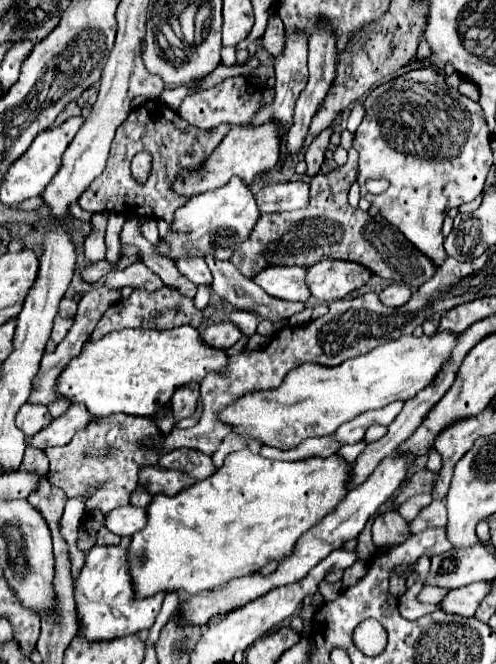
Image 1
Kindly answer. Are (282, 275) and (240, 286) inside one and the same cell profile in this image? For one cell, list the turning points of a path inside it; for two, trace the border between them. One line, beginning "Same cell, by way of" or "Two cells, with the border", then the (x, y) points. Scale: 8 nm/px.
Two cells, with the border (251, 278), (257, 286), (260, 286), (273, 298), (286, 300), (287, 302), (304, 303)

